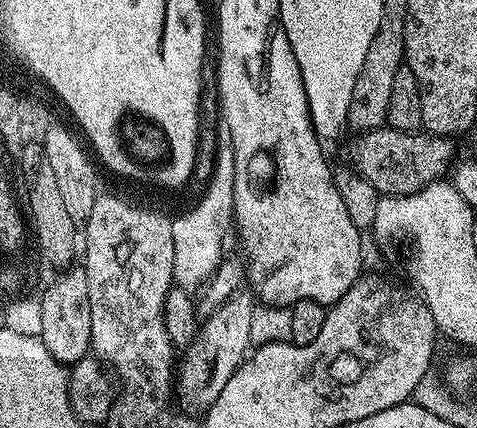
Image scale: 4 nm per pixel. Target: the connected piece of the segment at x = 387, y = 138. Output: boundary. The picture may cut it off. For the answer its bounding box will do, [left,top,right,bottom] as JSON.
[350,127,455,196]

